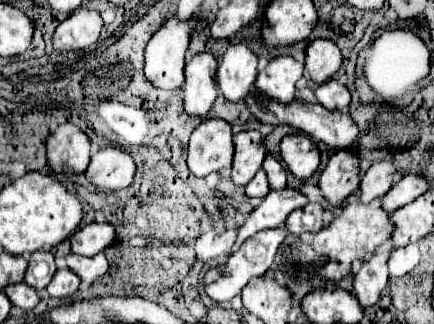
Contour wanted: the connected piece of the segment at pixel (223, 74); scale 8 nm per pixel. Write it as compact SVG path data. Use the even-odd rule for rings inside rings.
M246 43L228 45L218 63L216 81L228 101L242 101L256 81L258 59Z

